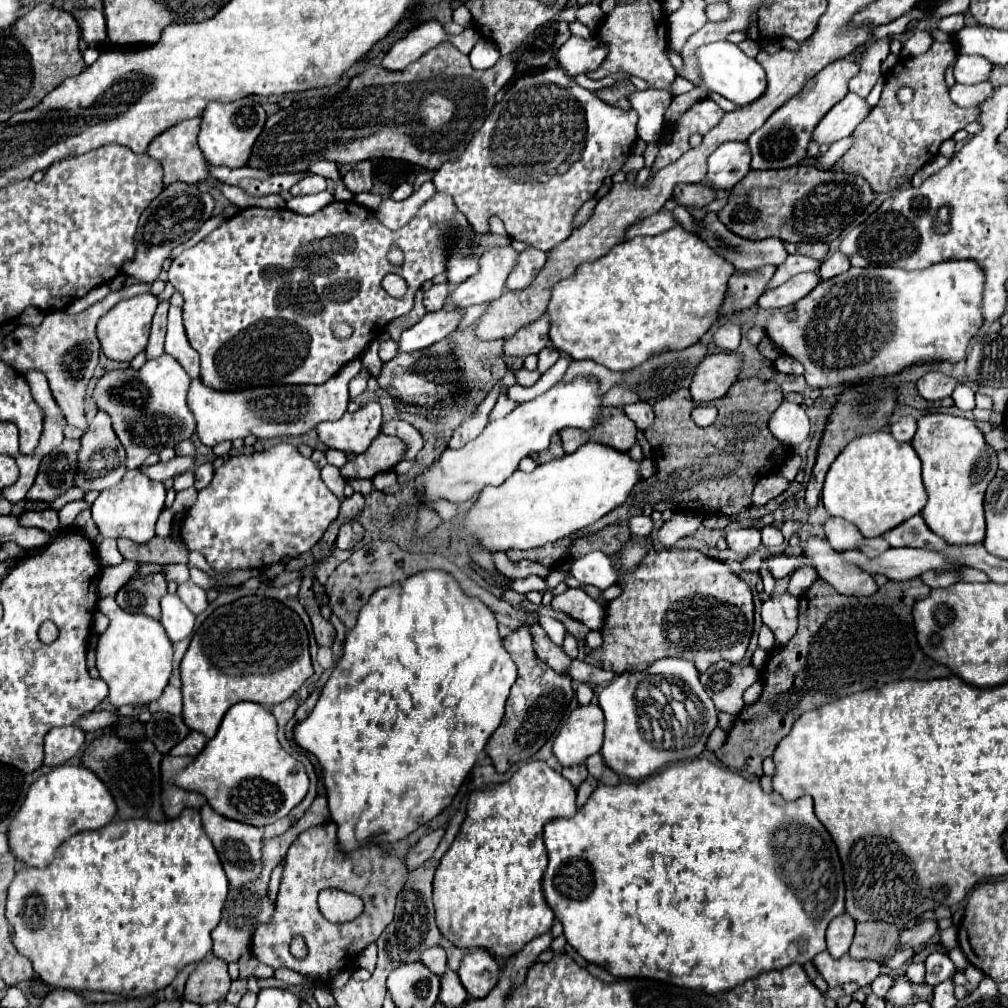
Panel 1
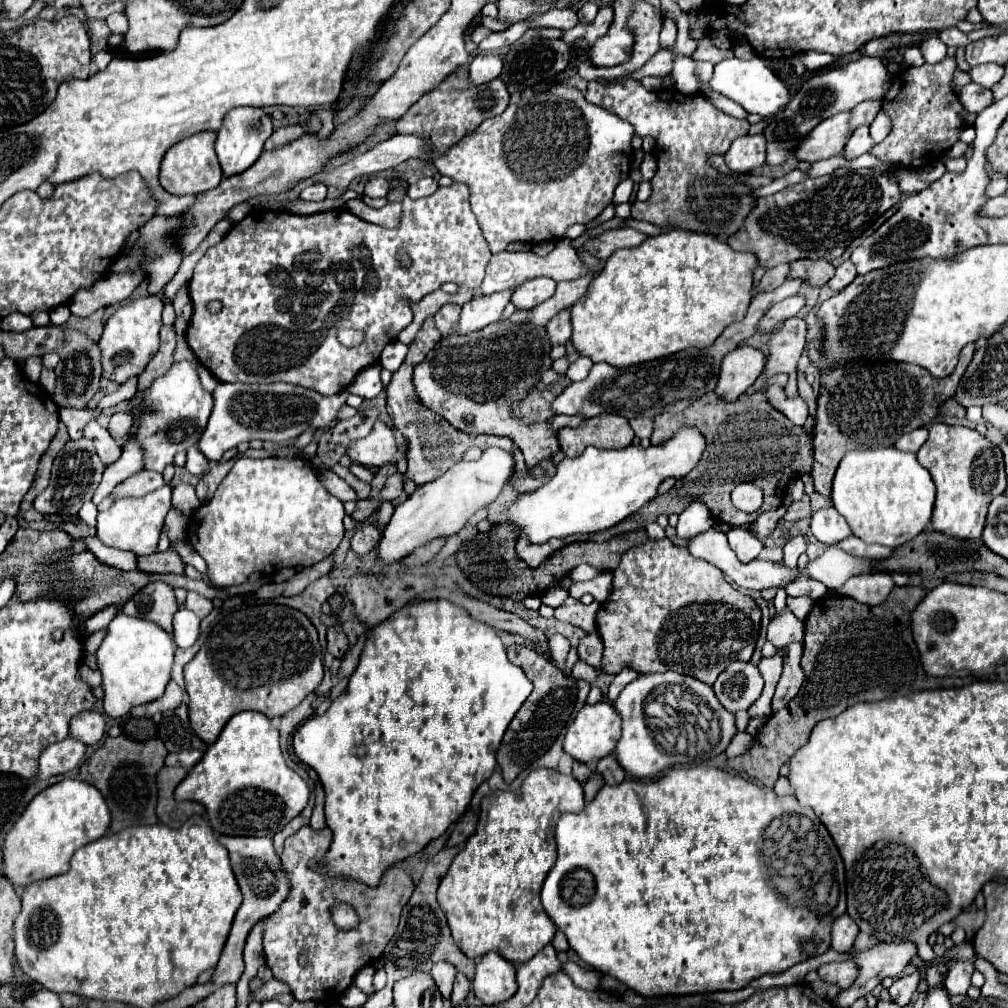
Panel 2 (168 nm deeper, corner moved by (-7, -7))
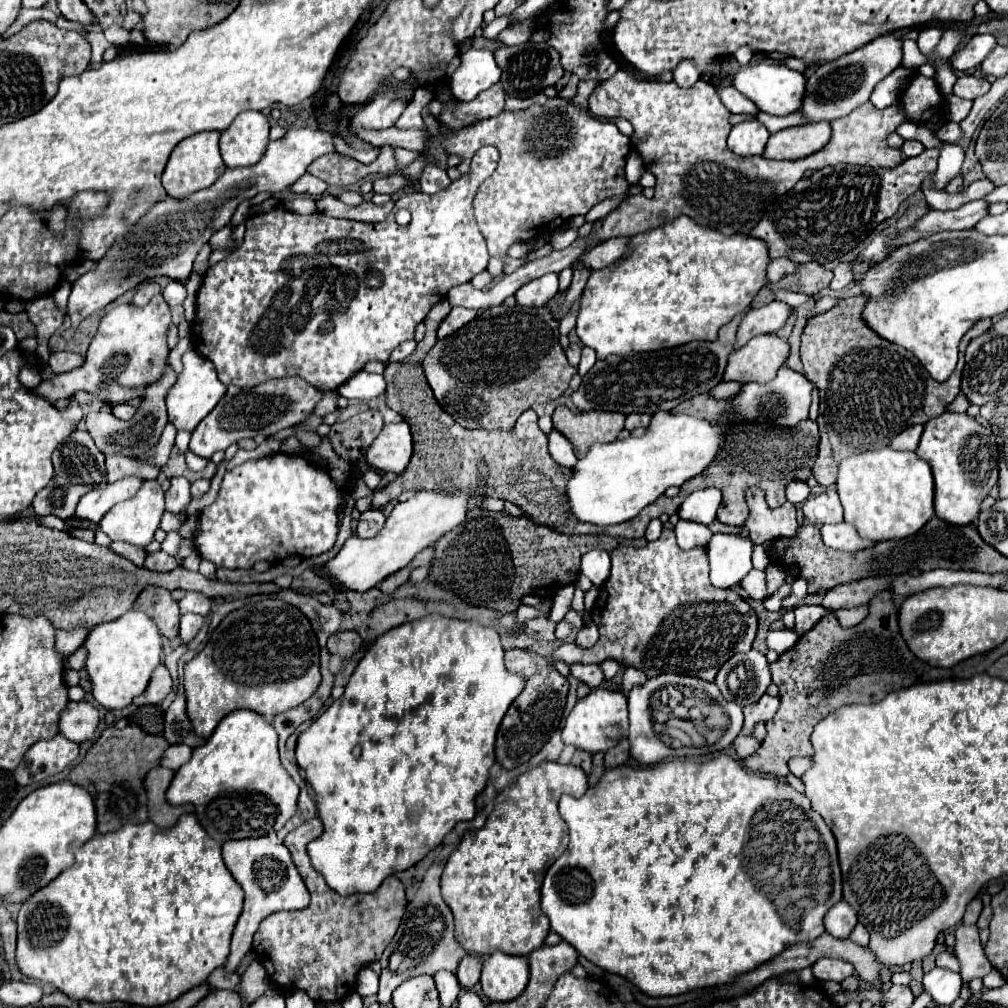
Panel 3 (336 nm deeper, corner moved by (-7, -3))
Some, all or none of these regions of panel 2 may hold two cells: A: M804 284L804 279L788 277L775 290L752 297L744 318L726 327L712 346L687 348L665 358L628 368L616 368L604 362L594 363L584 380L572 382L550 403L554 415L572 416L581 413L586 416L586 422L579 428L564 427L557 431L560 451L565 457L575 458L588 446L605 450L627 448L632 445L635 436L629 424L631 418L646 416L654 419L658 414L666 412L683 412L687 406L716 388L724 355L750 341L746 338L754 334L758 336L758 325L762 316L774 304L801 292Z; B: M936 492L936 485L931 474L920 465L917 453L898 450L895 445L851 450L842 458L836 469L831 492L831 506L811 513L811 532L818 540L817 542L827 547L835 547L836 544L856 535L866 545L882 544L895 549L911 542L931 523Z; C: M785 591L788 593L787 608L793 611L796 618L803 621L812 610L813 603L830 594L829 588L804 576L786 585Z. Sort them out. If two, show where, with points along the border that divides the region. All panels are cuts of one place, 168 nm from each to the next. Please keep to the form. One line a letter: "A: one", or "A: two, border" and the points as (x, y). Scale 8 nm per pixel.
A: two, border (586, 419), (609, 412), (623, 415), (628, 420)
B: two, border (831, 506), (845, 519), (853, 534)
C: two, border (788, 597), (808, 595), (814, 601)

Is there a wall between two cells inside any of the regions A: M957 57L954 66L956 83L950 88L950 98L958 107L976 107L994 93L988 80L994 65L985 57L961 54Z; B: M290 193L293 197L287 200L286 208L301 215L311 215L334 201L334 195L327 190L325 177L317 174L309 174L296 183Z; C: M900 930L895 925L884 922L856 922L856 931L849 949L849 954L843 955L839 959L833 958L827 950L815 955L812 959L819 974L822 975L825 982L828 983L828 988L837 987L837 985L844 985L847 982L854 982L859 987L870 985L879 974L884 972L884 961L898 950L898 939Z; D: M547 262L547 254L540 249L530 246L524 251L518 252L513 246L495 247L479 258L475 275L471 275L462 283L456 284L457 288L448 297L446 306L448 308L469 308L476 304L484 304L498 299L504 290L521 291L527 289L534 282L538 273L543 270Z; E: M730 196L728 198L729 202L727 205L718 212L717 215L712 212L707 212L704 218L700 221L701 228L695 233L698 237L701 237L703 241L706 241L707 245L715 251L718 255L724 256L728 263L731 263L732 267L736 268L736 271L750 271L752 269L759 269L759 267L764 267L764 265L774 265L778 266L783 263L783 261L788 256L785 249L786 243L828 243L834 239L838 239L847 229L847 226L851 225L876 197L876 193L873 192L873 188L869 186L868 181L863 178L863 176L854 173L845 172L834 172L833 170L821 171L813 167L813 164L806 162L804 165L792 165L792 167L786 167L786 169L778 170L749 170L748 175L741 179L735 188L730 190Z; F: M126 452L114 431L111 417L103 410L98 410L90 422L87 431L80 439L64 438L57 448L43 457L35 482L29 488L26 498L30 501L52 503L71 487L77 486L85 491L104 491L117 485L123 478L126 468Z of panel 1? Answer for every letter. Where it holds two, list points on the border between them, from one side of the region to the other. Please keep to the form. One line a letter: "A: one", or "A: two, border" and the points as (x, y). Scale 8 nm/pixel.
A: two, border (987, 80), (972, 84), (956, 82)
B: two, border (326, 190), (309, 194), (293, 196)
C: two, border (847, 954), (857, 959), (876, 960), (882, 965)
D: two, border (519, 252), (516, 264), (506, 276), (505, 288)
E: two, border (716, 215), (725, 226), (739, 236), (751, 240), (760, 240), (774, 236), (784, 244)
F: two, border (80, 439), (77, 454), (77, 470), (74, 479), (75, 485)

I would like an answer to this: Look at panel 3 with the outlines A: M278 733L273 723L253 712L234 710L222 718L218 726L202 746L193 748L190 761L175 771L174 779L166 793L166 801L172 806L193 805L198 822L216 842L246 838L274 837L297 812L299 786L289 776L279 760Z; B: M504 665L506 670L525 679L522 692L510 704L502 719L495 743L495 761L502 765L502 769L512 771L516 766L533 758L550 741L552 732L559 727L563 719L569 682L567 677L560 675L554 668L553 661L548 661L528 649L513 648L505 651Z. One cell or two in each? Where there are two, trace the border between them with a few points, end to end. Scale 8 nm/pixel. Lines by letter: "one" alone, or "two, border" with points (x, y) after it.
A: one
B: one

